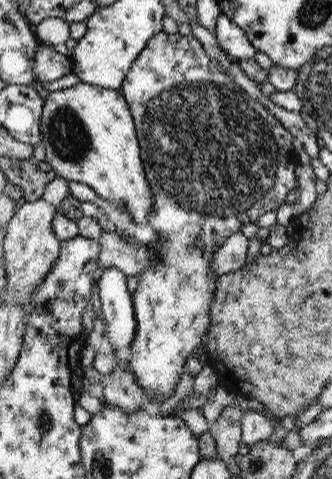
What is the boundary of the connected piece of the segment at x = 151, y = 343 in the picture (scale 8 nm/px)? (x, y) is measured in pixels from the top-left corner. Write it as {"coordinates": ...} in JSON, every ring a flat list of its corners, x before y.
{"coordinates":[[163,31,155,36,133,64,122,90,136,118,143,160,155,194,155,211,149,224,144,227,137,224,137,238,124,239,151,248,153,256,157,256,157,261,139,276,140,284,134,294,139,331,129,362,139,383,165,400,175,394,185,360,203,344,210,330,219,276,209,267,215,250,229,236,239,233,243,224,255,223,267,210,276,210,287,202,289,192,298,184,295,170,298,149,295,137,270,108,251,97,227,74,219,72,193,33,183,36]]}

